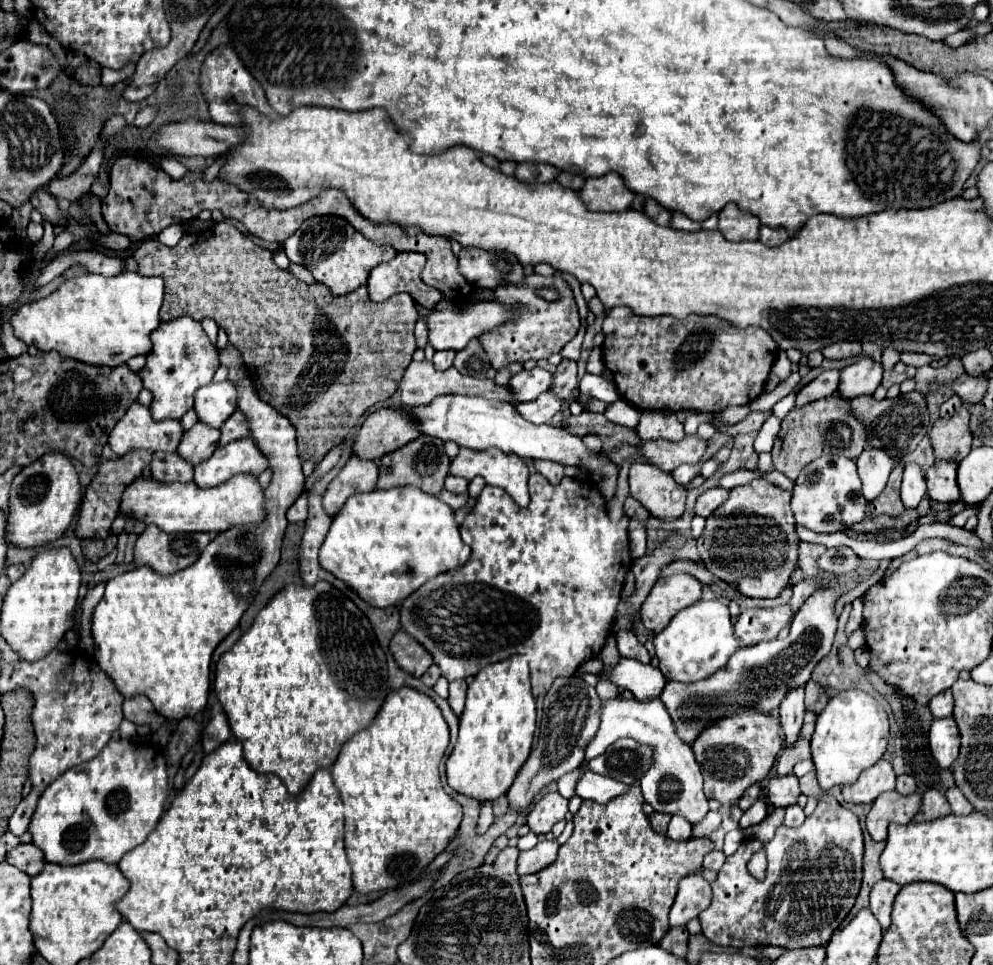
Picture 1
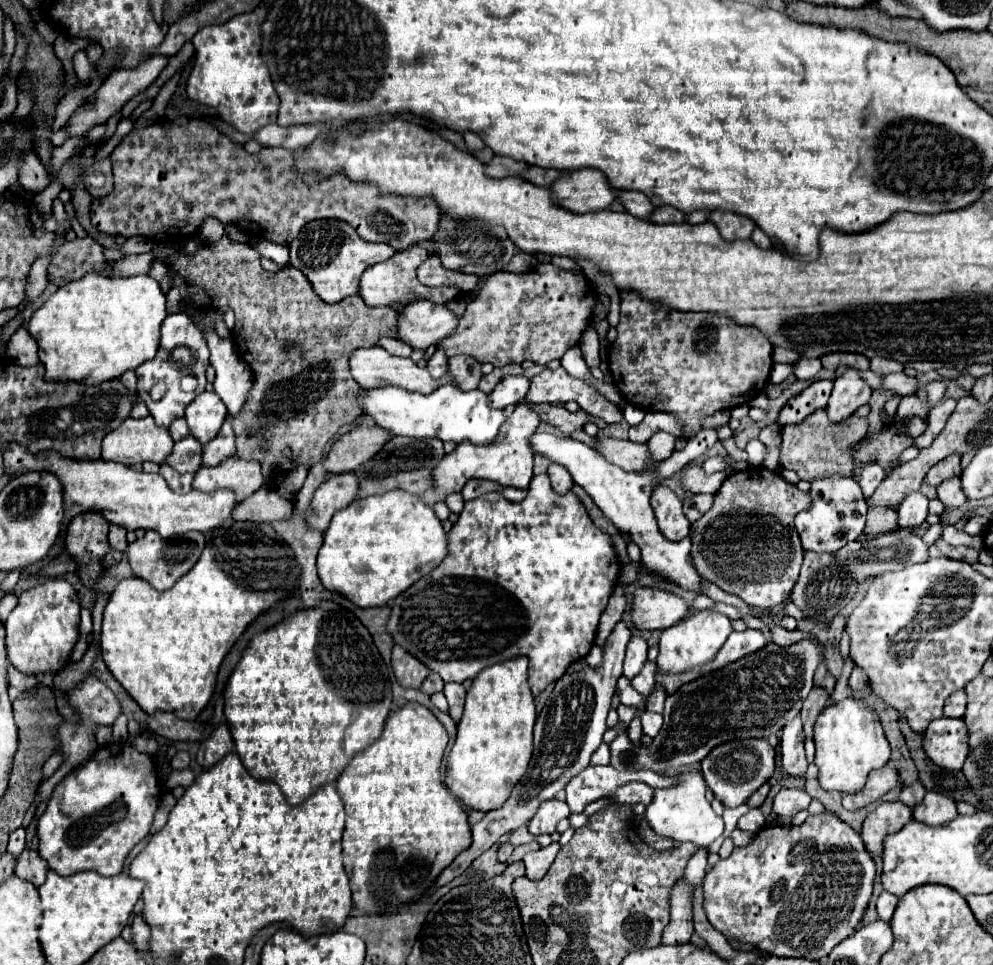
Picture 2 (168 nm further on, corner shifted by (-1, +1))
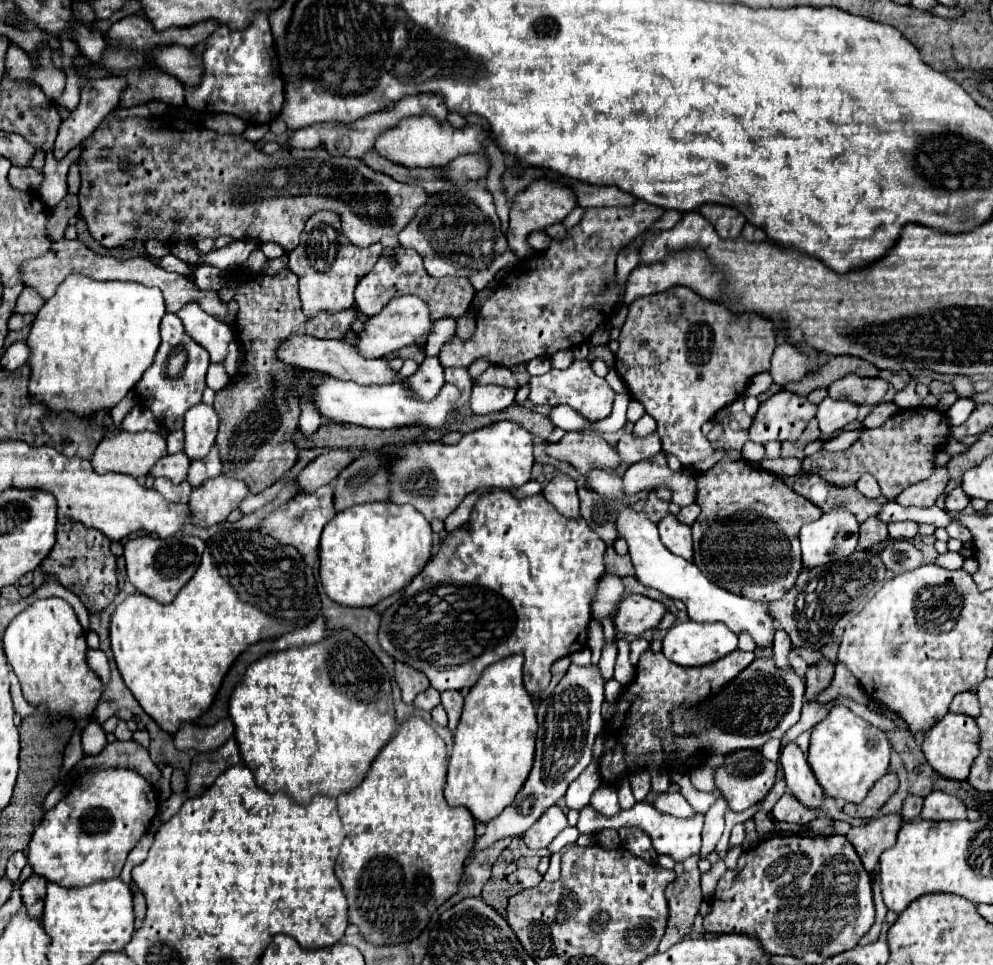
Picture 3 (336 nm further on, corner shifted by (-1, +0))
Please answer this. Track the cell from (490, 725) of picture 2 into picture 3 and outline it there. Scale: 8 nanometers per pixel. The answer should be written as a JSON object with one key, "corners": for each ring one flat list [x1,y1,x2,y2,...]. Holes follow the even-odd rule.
{"corners":[[511,655,489,665,465,697,463,715,455,731,445,799,449,805,467,807,481,823,497,817,515,799,533,765,537,719,533,699,523,685,521,669,521,655]]}

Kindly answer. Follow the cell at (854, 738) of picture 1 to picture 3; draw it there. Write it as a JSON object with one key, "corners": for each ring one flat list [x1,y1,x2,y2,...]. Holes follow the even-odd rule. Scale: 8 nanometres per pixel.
{"corners":[[837,705,821,723,813,727,807,759,825,795,859,803,863,801,871,785,887,773,889,755,891,747,885,731,873,727,863,717,855,715,849,707]]}

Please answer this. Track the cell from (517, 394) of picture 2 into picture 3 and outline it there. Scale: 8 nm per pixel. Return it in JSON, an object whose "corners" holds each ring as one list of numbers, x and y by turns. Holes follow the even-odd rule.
{"corners":[[475,385,471,395,471,409,477,415,487,415,493,411,501,411,515,401,517,389,501,387,501,385]]}

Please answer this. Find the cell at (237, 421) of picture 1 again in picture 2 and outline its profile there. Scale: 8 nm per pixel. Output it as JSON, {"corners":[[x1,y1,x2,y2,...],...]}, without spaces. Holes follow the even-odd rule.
{"corners":[[227,418,217,438,211,440,211,444,203,446,203,466,215,466,233,454,235,454,235,436,231,428,231,418]]}

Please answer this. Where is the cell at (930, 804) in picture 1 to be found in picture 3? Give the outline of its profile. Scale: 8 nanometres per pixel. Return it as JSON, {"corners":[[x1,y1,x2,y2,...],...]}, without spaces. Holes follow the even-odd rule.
{"corners":[[931,791,925,797,923,809,921,809,921,819,931,819,931,821,953,821,953,819,965,819,967,817,967,807,953,795,945,791]]}

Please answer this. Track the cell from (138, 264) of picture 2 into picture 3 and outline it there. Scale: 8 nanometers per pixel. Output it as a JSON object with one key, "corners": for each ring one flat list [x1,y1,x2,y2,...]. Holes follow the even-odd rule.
{"corners":[[171,253,155,259,155,263,157,263,159,267,163,267,165,271,177,271,177,273,181,273,181,275,189,275,189,271,191,271,187,263,183,263,181,259,177,259,177,257,171,255]]}

